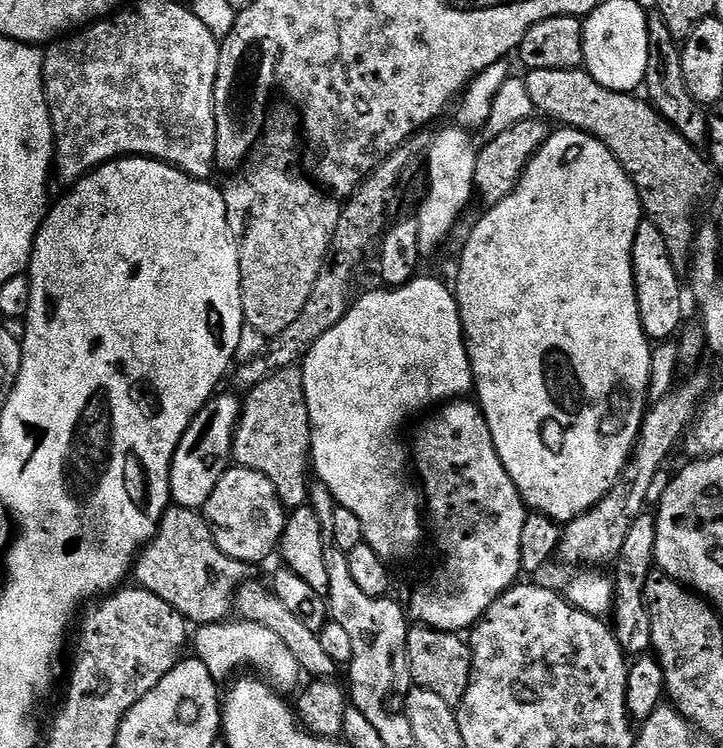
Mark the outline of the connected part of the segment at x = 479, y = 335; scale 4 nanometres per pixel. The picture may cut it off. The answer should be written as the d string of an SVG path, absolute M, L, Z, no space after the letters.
M561 127L556 131L533 154L516 188L497 205L489 207L484 212L485 216L473 226L472 233L464 244L464 253L460 256L460 273L456 276L456 284L454 283L454 295L460 307L464 338L468 342L474 396L490 426L498 458L502 458L502 466L506 466L506 472L510 474L510 478L514 478L521 498L531 511L540 512L557 522L567 522L583 516L598 501L604 499L615 488L632 459L644 413L650 407L648 383L653 345L642 330L636 283L632 273L634 234L638 234L642 219L638 190L634 182L630 182L626 170L622 170L622 166L614 158L614 154L610 154L608 147L598 142L598 138L580 132L577 128Z

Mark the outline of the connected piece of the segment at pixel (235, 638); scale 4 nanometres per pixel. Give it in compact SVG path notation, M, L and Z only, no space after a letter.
M243 618L237 620L238 622L234 621L199 625L192 638L192 648L196 650L195 657L203 662L217 684L224 684L236 668L252 666L262 670L261 675L274 689L282 694L289 694L288 692L292 691L302 679L303 672L288 645L274 633L274 630L269 630L266 626L250 623Z

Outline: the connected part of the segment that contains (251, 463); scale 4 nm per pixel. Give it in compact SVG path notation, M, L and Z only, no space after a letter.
M299 367L278 370L251 389L247 396L232 439L233 461L241 468L266 474L266 478L274 482L285 509L305 507L310 500L312 423L306 406L303 371Z

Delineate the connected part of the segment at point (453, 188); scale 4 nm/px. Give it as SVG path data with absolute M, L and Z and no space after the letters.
M459 126L444 128L435 137L431 137L426 153L426 168L428 164L428 189L424 192L424 201L420 204L420 209L414 212L414 219L418 221L418 250L421 257L432 256L448 240L448 235L456 228L456 223L460 220L460 215L468 208L468 203L474 200L476 191L474 170L475 160L478 151L478 144L472 141L473 133L469 129Z

